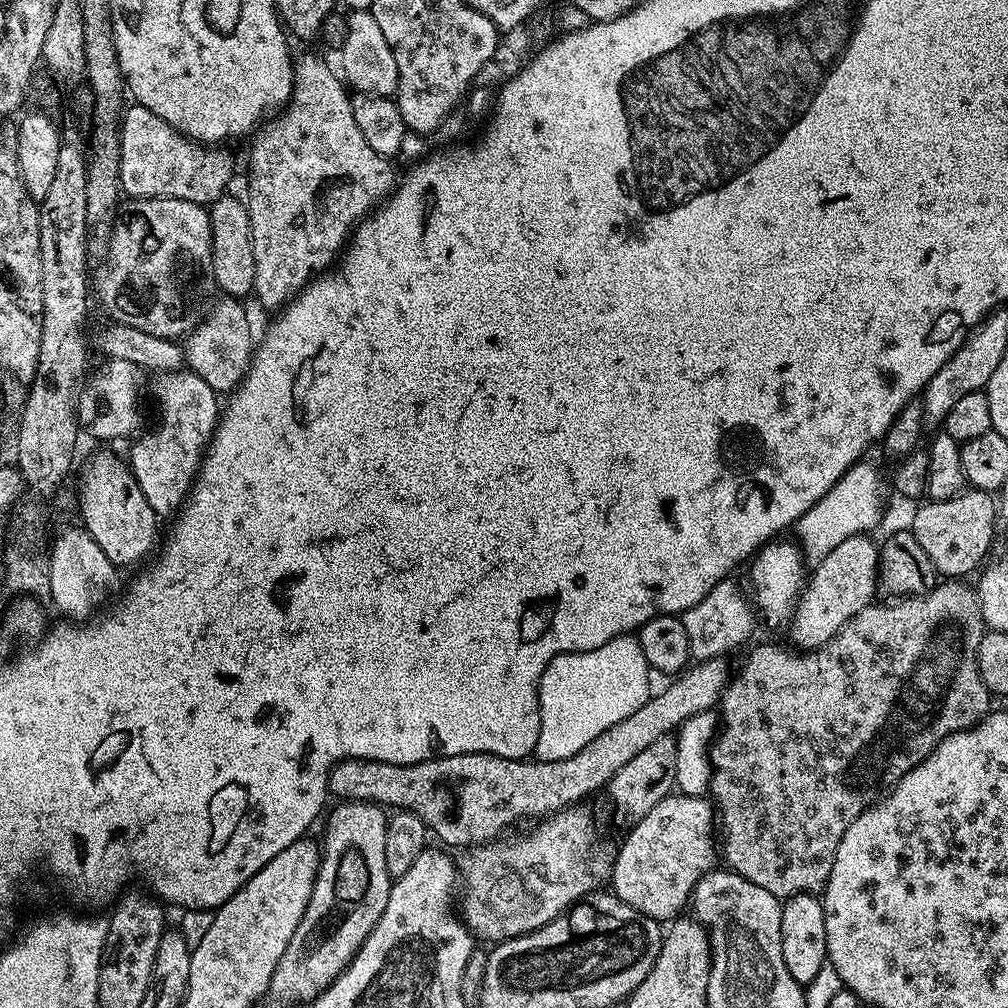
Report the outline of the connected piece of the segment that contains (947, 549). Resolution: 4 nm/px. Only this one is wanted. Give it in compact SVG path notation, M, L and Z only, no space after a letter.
M969 487L956 496L928 500L920 506L912 516L910 531L918 538L918 546L926 550L926 558L930 558L937 573L944 578L964 578L967 572L975 573L985 563L992 535L998 529L998 504L993 493Z

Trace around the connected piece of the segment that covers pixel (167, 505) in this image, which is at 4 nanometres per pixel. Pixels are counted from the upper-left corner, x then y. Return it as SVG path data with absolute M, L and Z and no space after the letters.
M191 370L162 372L153 380L152 392L160 403L160 428L137 435L126 460L138 486L142 486L142 494L146 494L146 502L150 502L157 517L164 518L171 517L188 499L192 481L216 431L222 404L216 401L218 393Z

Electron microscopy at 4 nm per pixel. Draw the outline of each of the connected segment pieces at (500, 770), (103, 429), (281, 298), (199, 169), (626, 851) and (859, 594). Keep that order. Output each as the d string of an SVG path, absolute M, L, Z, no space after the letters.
M719 658L713 660L701 660L693 663L679 678L673 679L672 685L669 688L664 688L660 693L653 695L647 700L642 707L634 710L634 714L630 714L630 718L622 718L622 722L614 722L614 726L610 726L610 730L602 730L602 734L598 734L598 738L594 738L594 742L590 742L586 746L582 746L582 750L578 750L578 754L574 754L570 758L562 758L561 760L537 760L529 758L526 760L511 760L510 758L498 758L494 754L454 754L453 756L433 756L432 759L426 762L418 762L417 764L407 764L406 766L394 766L390 762L374 762L373 760L340 760L337 764L328 771L327 786L329 793L337 801L357 800L358 802L366 802L367 804L379 804L388 810L405 810L413 812L418 818L422 818L424 825L428 827L429 833L433 837L436 836L441 840L441 845L447 846L449 849L460 848L459 850L467 850L478 844L487 844L497 838L503 837L511 824L516 824L519 820L532 820L528 822L536 822L541 818L547 818L561 812L563 808L571 808L584 802L591 792L596 792L603 789L614 778L614 774L618 774L618 770L622 770L622 766L626 766L626 762L630 762L630 758L636 757L637 754L642 754L642 750L646 750L646 746L650 746L659 736L667 736L675 733L680 725L687 722L692 716L697 716L700 712L712 712L719 705L720 693L728 685L730 679L730 668L728 672L727 659Z
M108 360L104 362L104 365L96 373L94 372L90 376L92 392L85 391L78 400L79 423L84 426L85 424L92 424L92 432L100 440L120 440L123 436L128 436L127 438L135 437L141 431L141 368L134 362Z
M297 55L292 65L291 100L284 105L282 110L277 111L271 118L265 119L259 125L255 135L251 137L251 140L253 140L252 149L248 152L248 196L246 195L246 203L248 206L248 217L250 218L250 238L254 246L254 270L256 271L254 296L260 299L262 307L272 308L271 310L283 308L314 277L327 273L337 263L338 257L343 253L352 233L356 231L357 224L391 196L392 189L398 180L397 173L392 173L393 161L387 156L378 154L378 150L371 148L370 142L366 142L362 130L358 130L358 122L354 122L352 96L346 87L345 81L338 75L337 69L333 68L320 56Z
M138 103L123 109L118 131L120 186L125 197L145 200L165 196L211 206L225 195L224 187L232 180L232 156L223 152L223 147L196 143Z
M667 796L629 832L624 845L614 852L611 891L634 910L655 920L668 922L679 917L684 903L693 899L696 883L713 871L712 863L718 860L713 801L704 796Z
M861 534L847 538L814 564L814 570L812 572L811 569L805 588L800 593L800 601L792 611L791 643L797 649L822 647L834 638L834 634L838 634L838 630L842 630L842 626L846 626L846 622L850 622L850 618L854 618L854 614L858 614L858 610L877 599L880 548L870 537Z

